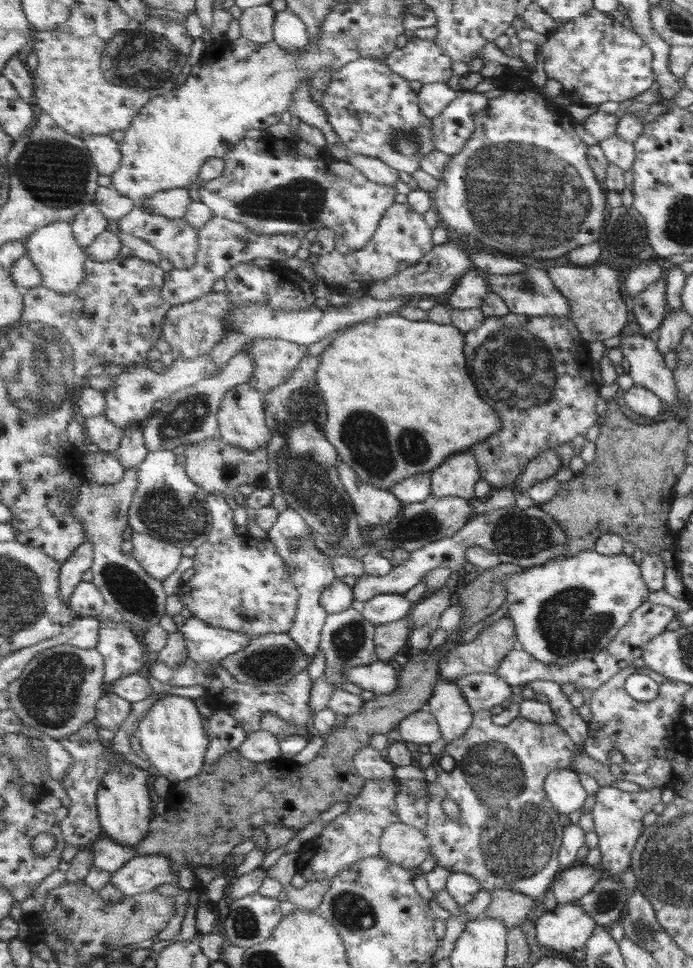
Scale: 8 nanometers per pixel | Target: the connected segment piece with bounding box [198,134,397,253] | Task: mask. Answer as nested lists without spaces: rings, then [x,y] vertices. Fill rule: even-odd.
[[[271,134],[260,139],[246,137],[240,140],[226,151],[223,159],[226,162],[224,174],[198,190],[200,200],[213,210],[214,216],[239,221],[261,235],[331,229],[337,234],[337,249],[343,253],[361,250],[373,238],[397,194],[394,186],[369,180],[348,160],[336,161],[328,156],[313,160],[306,157],[293,140],[275,138]]]

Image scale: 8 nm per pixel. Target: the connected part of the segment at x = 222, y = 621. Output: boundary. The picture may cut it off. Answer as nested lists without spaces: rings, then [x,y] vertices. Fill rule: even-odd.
[[[209,493],[207,505],[213,517],[211,533],[203,543],[196,546],[197,552],[192,556],[195,574],[189,581],[180,583],[176,596],[181,599],[192,617],[207,621],[207,624],[217,628],[251,636],[289,632],[294,627],[300,602],[300,592],[292,577],[290,566],[268,537],[253,539],[249,535],[239,536],[233,530],[232,511],[223,493]]]

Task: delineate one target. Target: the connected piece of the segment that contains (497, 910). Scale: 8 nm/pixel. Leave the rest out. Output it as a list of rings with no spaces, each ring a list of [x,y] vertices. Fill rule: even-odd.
[[[509,889],[492,891],[492,903],[485,916],[502,920],[508,929],[526,924],[535,906],[535,899]]]

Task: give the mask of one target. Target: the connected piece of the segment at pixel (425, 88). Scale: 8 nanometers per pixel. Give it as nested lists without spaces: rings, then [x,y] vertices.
[[[446,82],[423,85],[418,92],[419,106],[422,108],[423,115],[434,120],[459,97],[460,93],[452,90]]]

